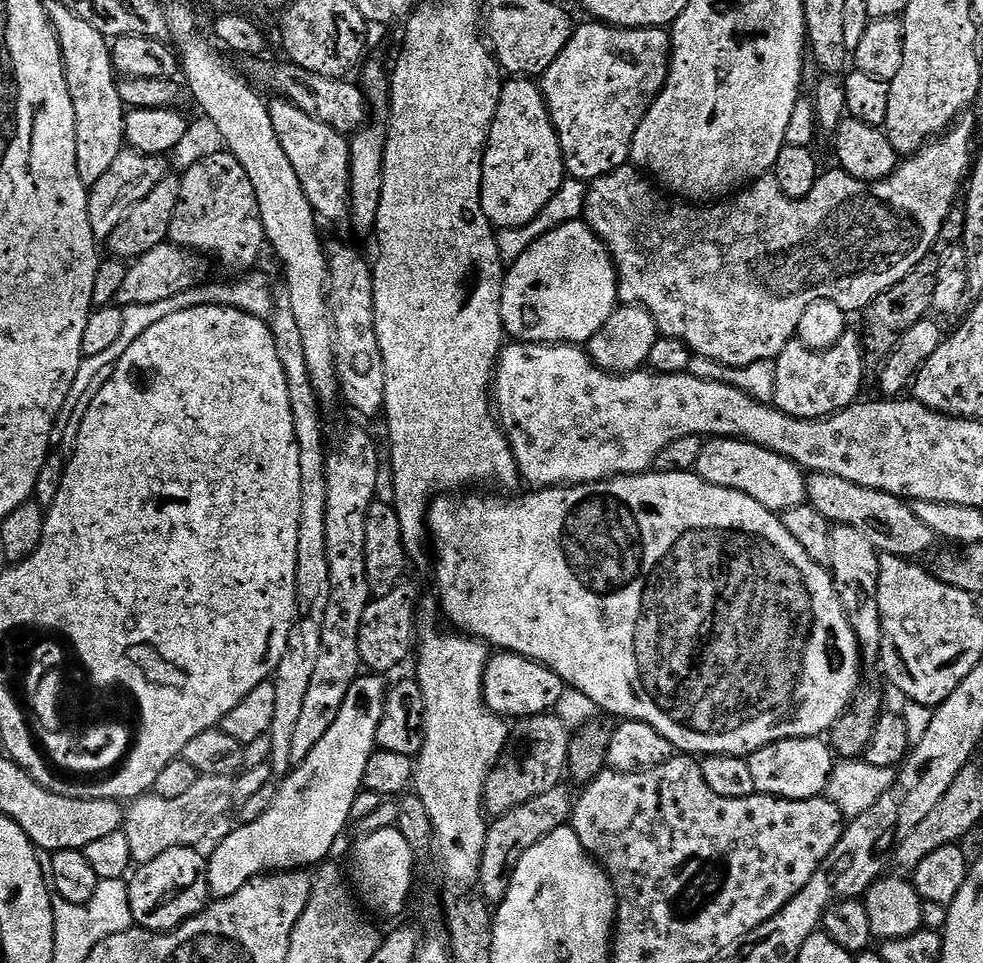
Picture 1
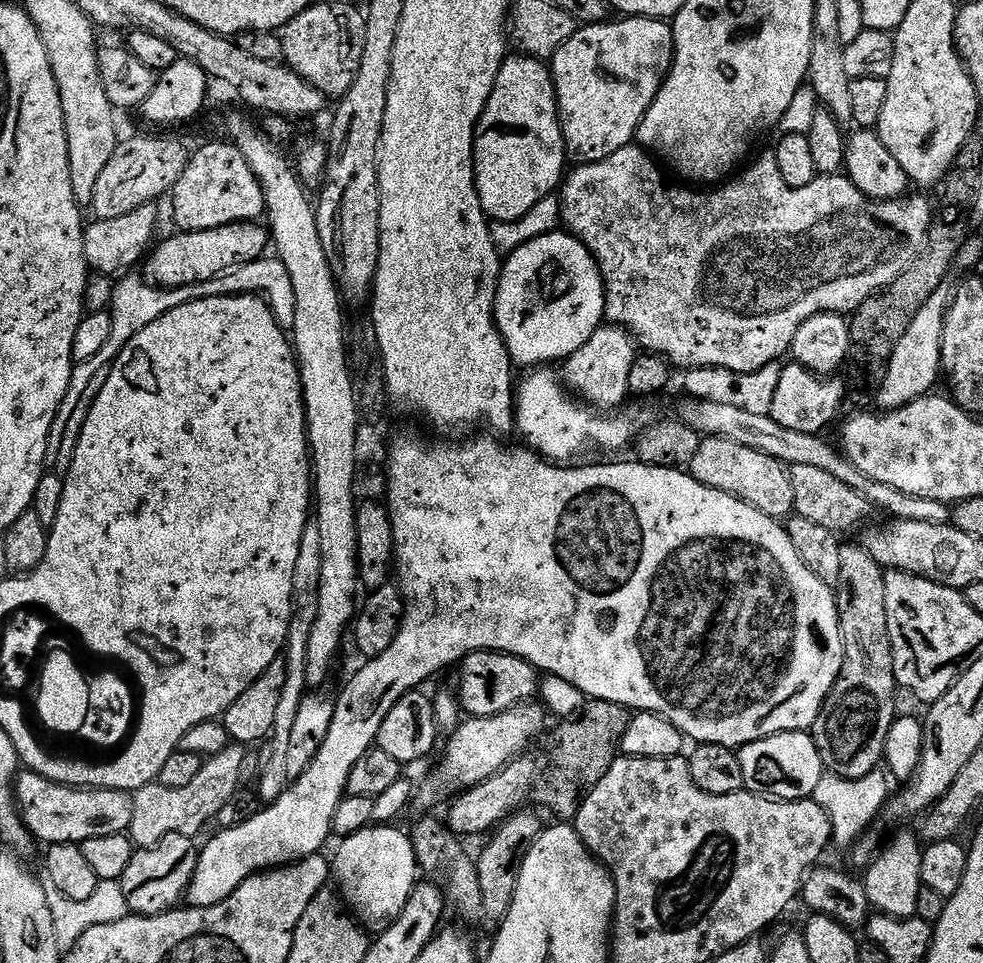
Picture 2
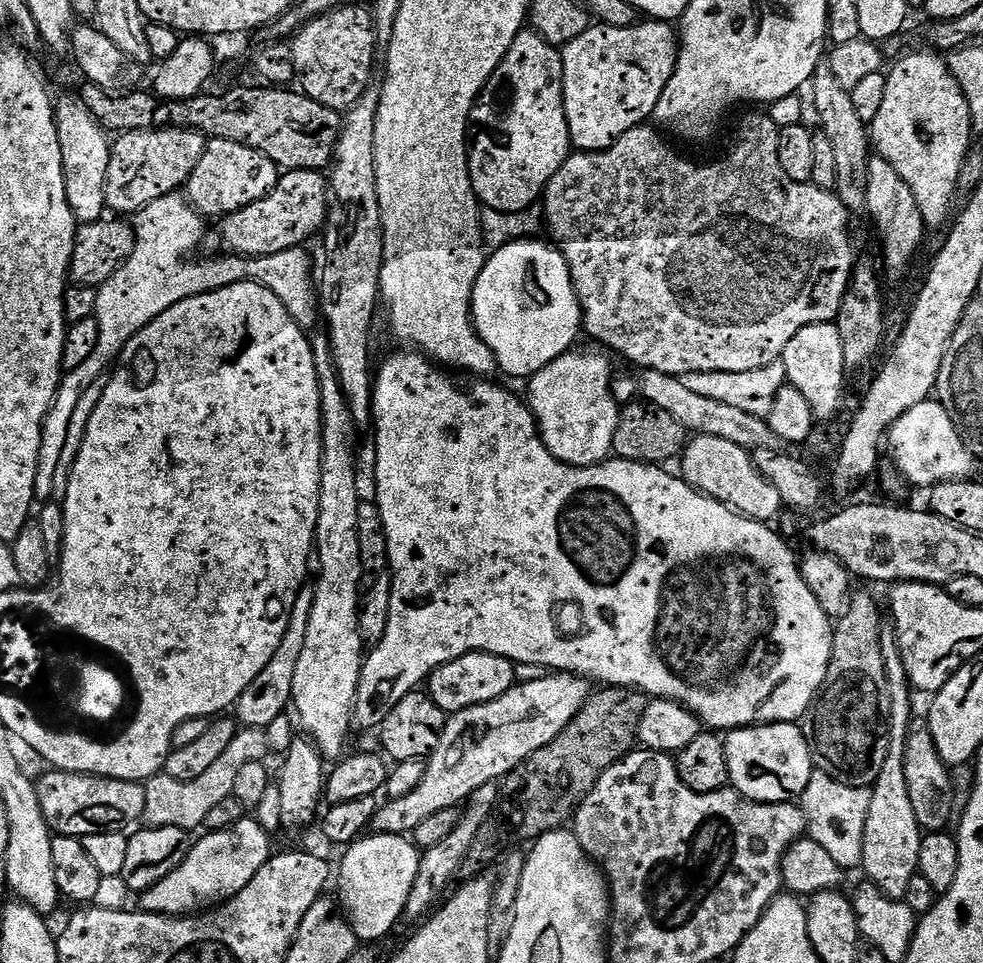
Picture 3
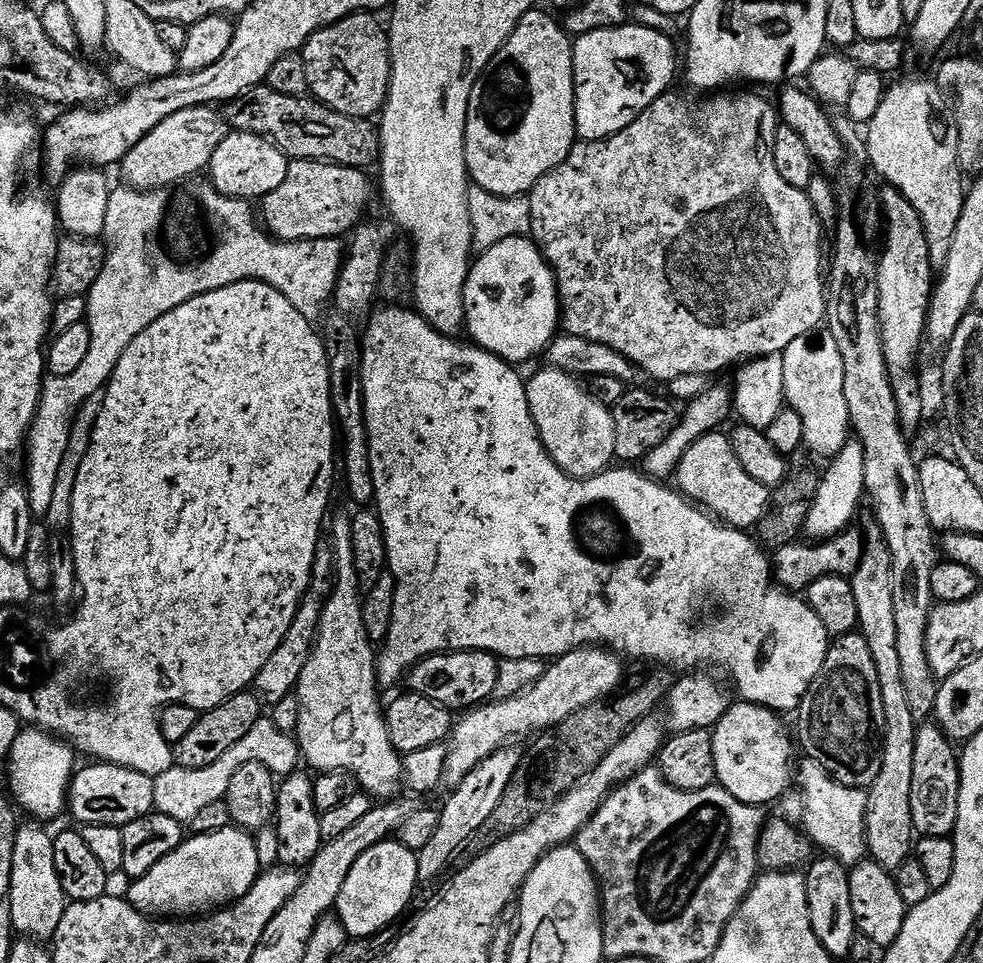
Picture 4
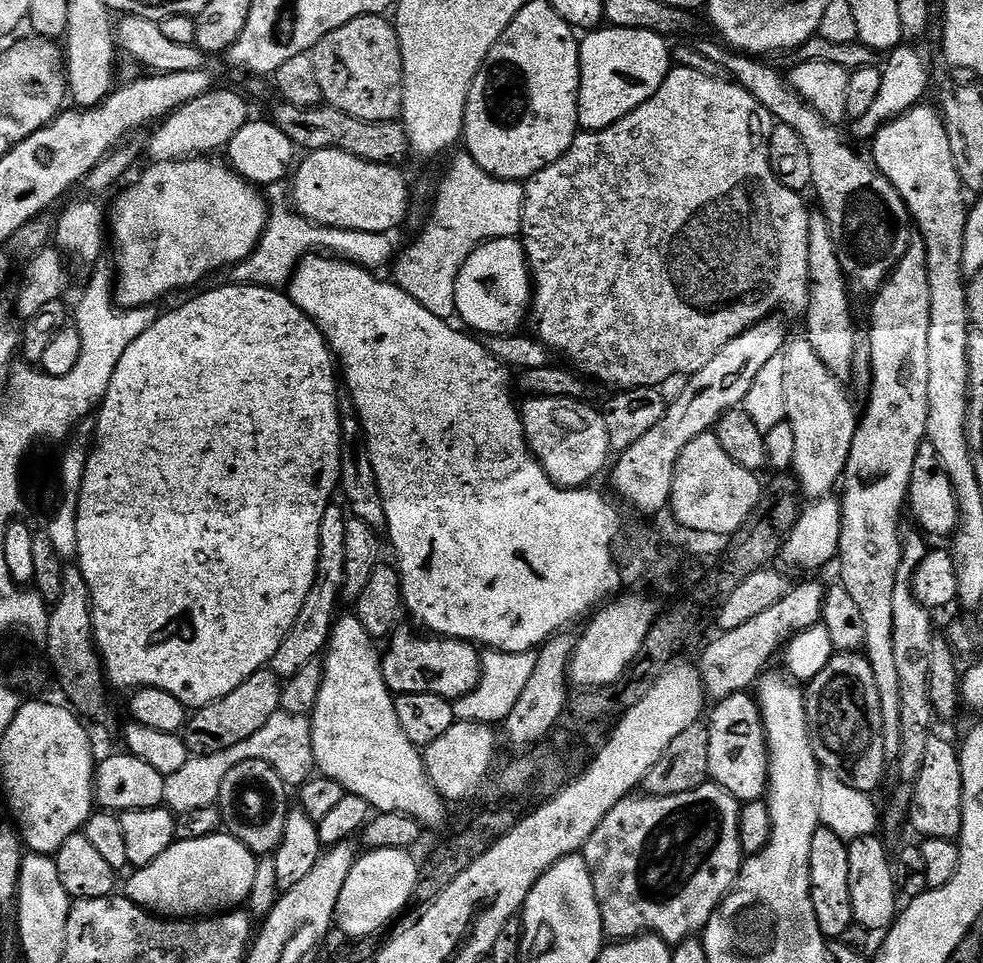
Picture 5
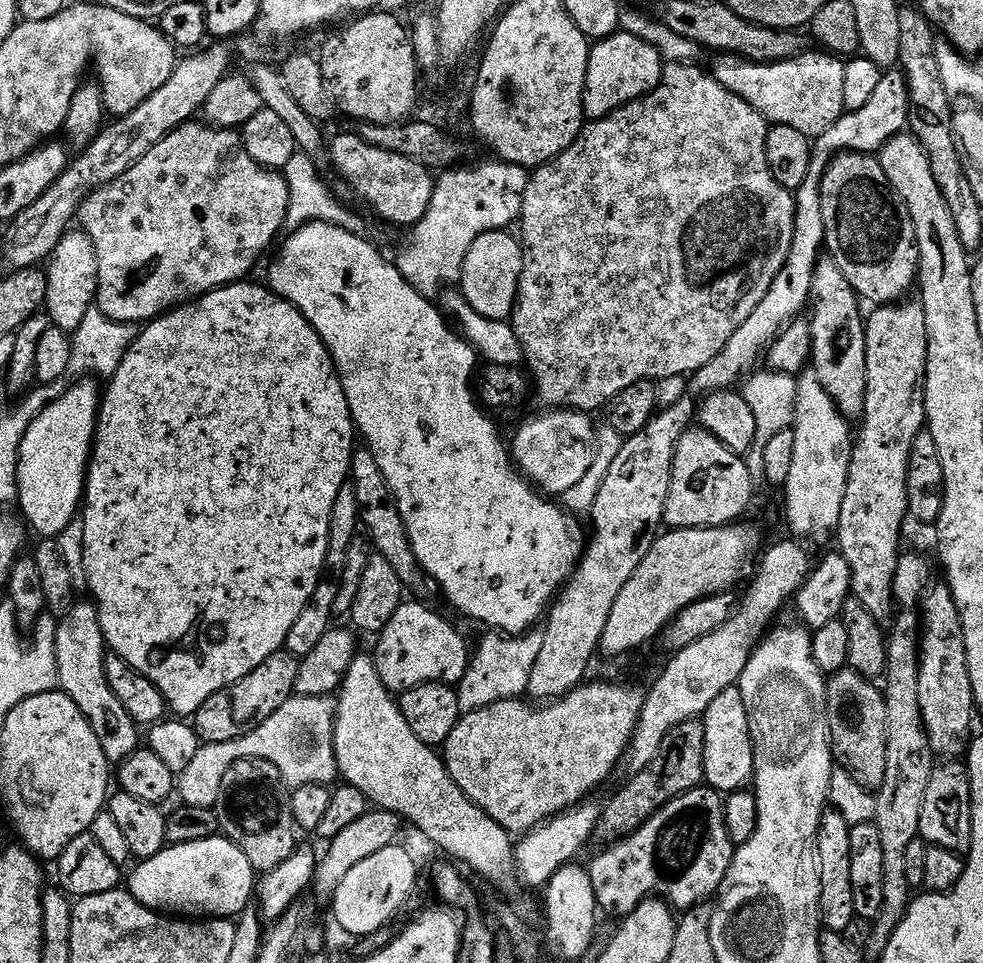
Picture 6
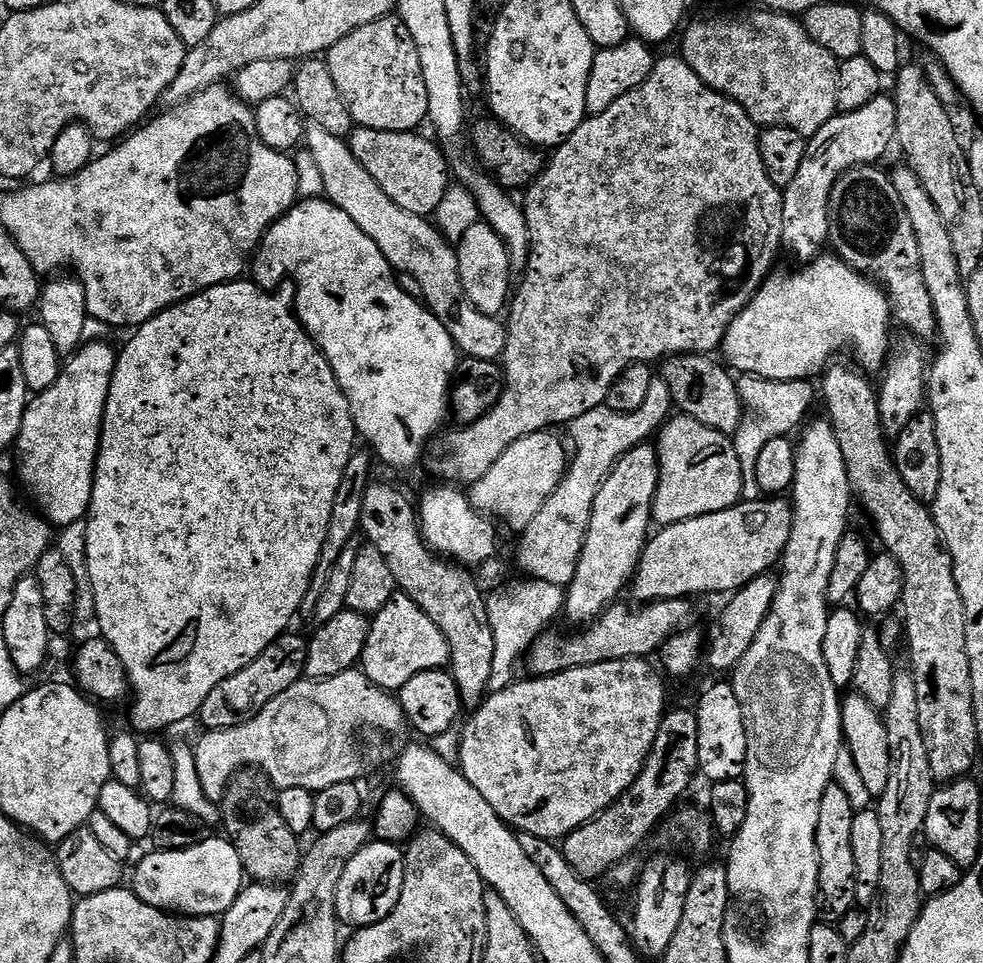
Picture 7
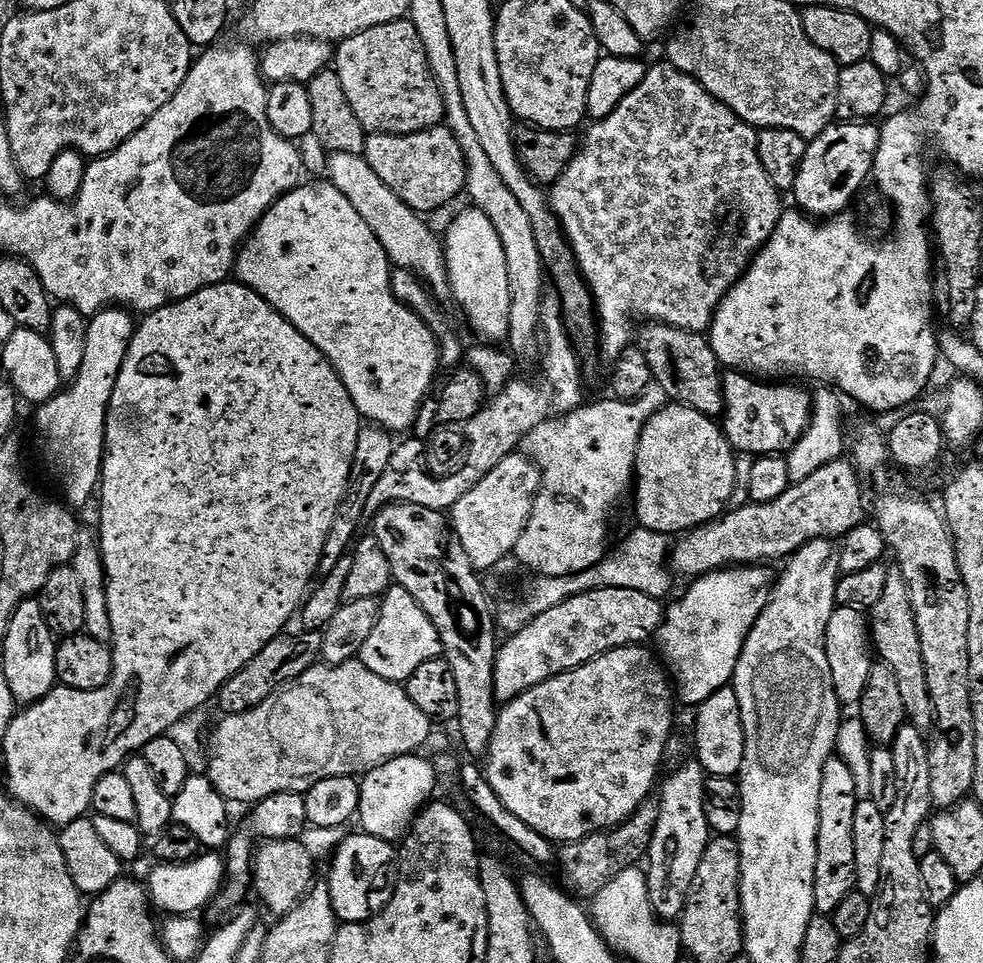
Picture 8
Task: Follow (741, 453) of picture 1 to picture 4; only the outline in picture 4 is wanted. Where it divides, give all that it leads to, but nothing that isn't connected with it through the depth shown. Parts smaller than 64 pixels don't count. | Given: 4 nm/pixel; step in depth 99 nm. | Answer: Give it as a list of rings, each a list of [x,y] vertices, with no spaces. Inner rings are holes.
[[[723,431],[708,432],[686,454],[682,454],[682,462],[676,467],[675,487],[681,496],[688,497],[693,504],[707,510],[723,523],[741,530],[752,530],[767,515],[770,505],[770,489],[762,486],[762,482],[754,482],[746,470],[742,470],[742,462],[738,462],[732,449],[732,441]]]

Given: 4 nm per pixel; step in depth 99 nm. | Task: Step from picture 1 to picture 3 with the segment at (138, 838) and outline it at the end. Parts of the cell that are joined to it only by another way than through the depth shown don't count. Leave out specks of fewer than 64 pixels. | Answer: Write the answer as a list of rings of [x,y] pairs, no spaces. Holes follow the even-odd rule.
[[[241,727],[234,742],[230,742],[230,747],[222,754],[222,758],[218,758],[218,762],[214,762],[214,766],[210,766],[206,774],[194,778],[194,782],[178,782],[163,774],[152,777],[144,784],[146,810],[143,823],[153,828],[174,826],[189,830],[195,830],[196,827],[199,829],[204,823],[206,814],[210,814],[210,809],[217,802],[222,802],[222,798],[232,795],[234,778],[238,778],[238,770],[242,770],[246,762],[263,761],[264,755],[268,756],[269,752],[265,729]]]

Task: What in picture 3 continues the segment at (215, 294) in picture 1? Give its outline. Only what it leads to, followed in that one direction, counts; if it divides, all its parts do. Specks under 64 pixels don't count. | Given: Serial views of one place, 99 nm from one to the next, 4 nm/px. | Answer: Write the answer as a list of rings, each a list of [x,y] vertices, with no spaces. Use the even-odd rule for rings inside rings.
[[[183,191],[166,194],[135,213],[134,219],[131,221],[132,229],[136,232],[134,254],[130,254],[128,261],[98,289],[98,306],[95,315],[100,335],[98,346],[94,350],[94,354],[90,354],[90,358],[86,358],[86,362],[82,362],[82,366],[78,366],[78,370],[67,373],[61,379],[60,388],[56,391],[56,403],[53,404],[44,420],[44,441],[40,447],[40,469],[36,475],[36,495],[41,501],[52,500],[54,473],[62,458],[62,449],[66,446],[66,434],[74,410],[78,410],[85,403],[84,395],[95,386],[96,379],[100,375],[103,377],[119,361],[124,347],[145,326],[154,322],[154,318],[166,314],[166,310],[170,310],[170,306],[178,306],[178,302],[186,302],[186,298],[194,298],[198,294],[222,290],[226,286],[237,284],[243,280],[253,280],[270,290],[274,290],[274,294],[278,294],[278,302],[282,302],[282,306],[286,306],[286,310],[294,318],[294,322],[298,322],[300,328],[312,330],[316,323],[318,325],[321,323],[322,309],[318,299],[318,284],[314,279],[314,268],[312,272],[312,260],[304,253],[303,247],[282,250],[278,254],[270,254],[269,256],[251,257],[220,254],[217,260],[184,260],[203,242],[204,224],[206,224],[205,217],[192,207],[192,203],[188,201],[187,195]]]

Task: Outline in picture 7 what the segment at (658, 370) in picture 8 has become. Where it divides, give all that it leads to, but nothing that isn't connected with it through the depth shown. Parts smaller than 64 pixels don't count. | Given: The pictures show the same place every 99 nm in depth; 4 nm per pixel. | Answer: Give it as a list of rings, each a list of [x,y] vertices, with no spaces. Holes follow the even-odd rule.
[[[708,354],[669,356],[663,361],[662,378],[670,386],[673,405],[683,415],[718,430],[723,436],[732,438],[739,433],[746,417],[746,404],[742,399],[742,388],[736,385],[737,377],[723,363],[715,364]]]

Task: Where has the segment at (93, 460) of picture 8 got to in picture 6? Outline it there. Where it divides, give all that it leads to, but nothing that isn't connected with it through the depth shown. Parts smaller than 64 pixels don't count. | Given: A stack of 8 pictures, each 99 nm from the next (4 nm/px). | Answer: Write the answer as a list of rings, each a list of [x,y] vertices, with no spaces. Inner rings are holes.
[[[80,380],[73,388],[65,387],[58,399],[33,418],[20,443],[16,459],[19,515],[31,531],[33,528],[37,532],[37,537],[58,538],[81,511],[96,420],[100,416],[102,388],[96,384],[99,383]]]

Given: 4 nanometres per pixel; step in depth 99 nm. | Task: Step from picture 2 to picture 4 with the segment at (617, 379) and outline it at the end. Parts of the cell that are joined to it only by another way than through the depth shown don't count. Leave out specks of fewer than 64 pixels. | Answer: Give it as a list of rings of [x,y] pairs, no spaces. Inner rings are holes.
[[[544,366],[541,372],[536,372],[527,381],[530,414],[540,431],[540,441],[546,446],[550,458],[567,476],[575,476],[577,480],[585,480],[597,476],[600,472],[607,472],[616,460],[614,450],[614,418],[609,405],[603,404],[592,395],[587,387],[584,388],[575,376],[551,366]]]

